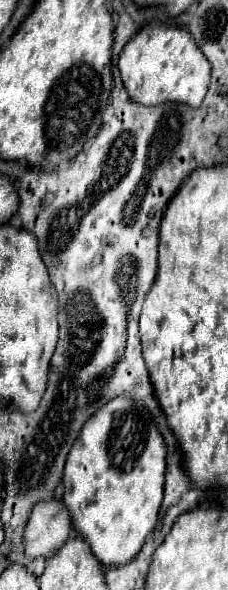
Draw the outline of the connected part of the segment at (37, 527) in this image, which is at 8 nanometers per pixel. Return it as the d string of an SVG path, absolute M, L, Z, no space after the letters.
M59 498L41 500L33 506L25 528L27 558L49 558L71 532L71 516Z

